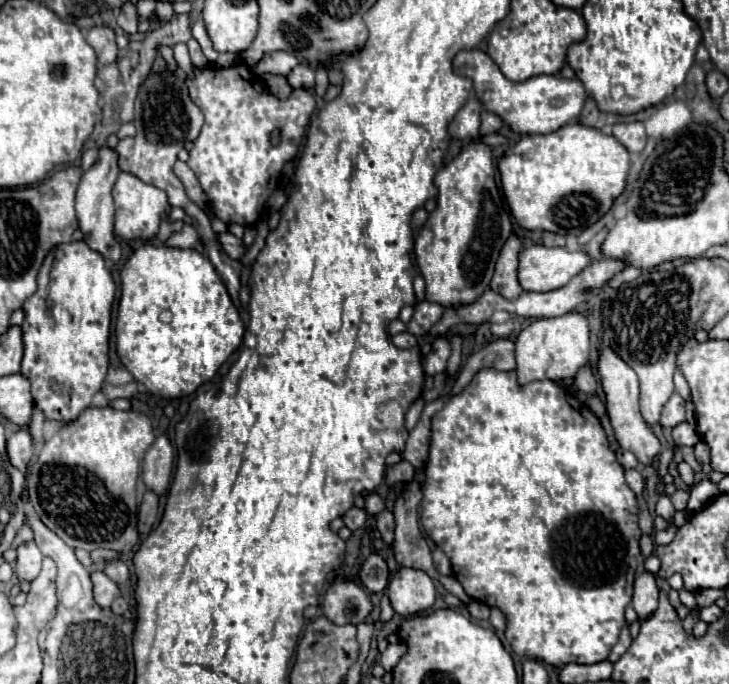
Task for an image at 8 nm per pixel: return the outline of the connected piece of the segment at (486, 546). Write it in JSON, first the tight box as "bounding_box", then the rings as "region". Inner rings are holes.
{"bounding_box":[421,368,643,668],"region":[[[483,368],[473,376],[471,384],[465,386],[457,396],[453,396],[431,420],[431,450],[425,466],[421,524],[427,536],[449,556],[453,576],[463,584],[465,592],[473,600],[481,600],[483,604],[499,608],[505,614],[505,638],[511,644],[513,652],[519,656],[541,660],[557,668],[571,662],[597,664],[609,658],[609,652],[619,640],[621,628],[625,626],[625,608],[631,604],[637,566],[643,564],[643,554],[639,548],[641,530],[637,526],[637,512],[637,498],[625,482],[623,466],[609,450],[607,436],[597,416],[581,400],[567,394],[559,384],[551,380],[531,382],[519,388],[517,374],[513,370],[499,372],[493,368]]]}

